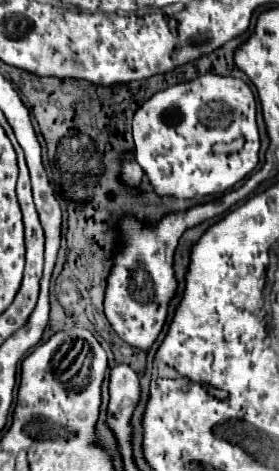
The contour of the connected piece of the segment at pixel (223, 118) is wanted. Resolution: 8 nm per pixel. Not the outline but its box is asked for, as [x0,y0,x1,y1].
[133,74,261,200]

